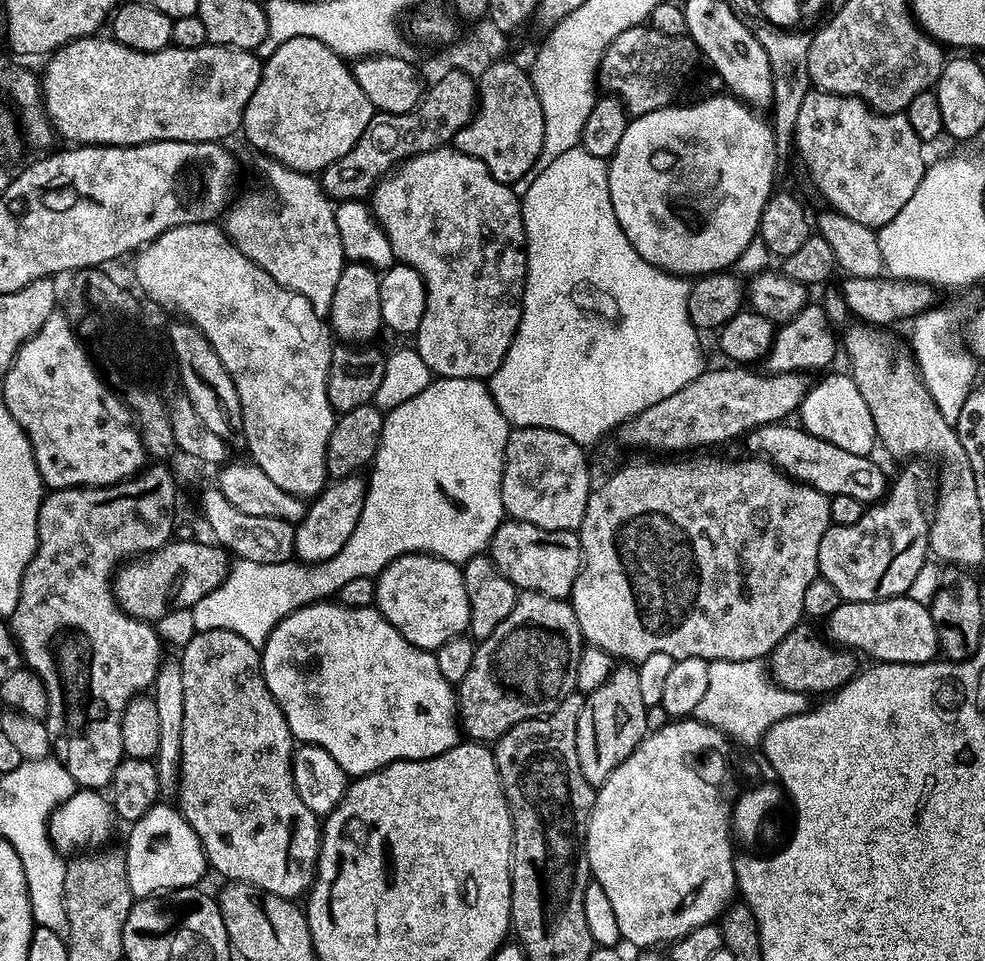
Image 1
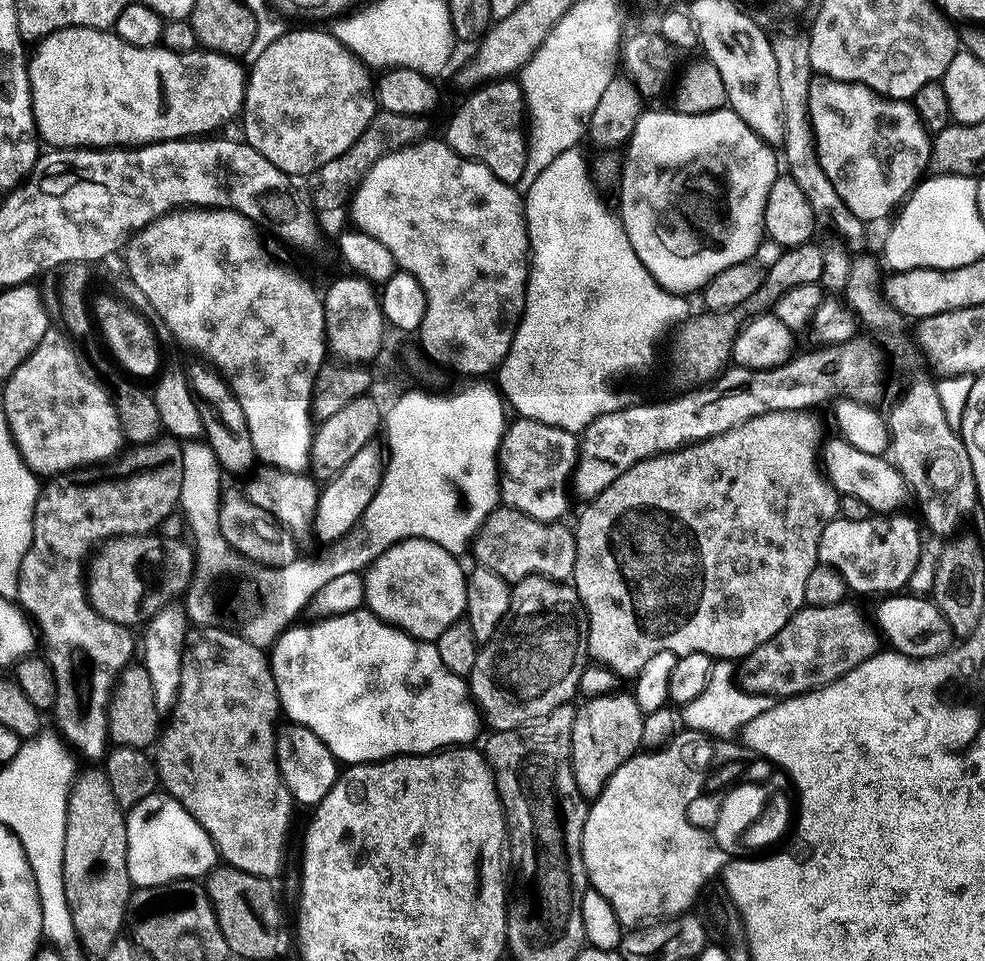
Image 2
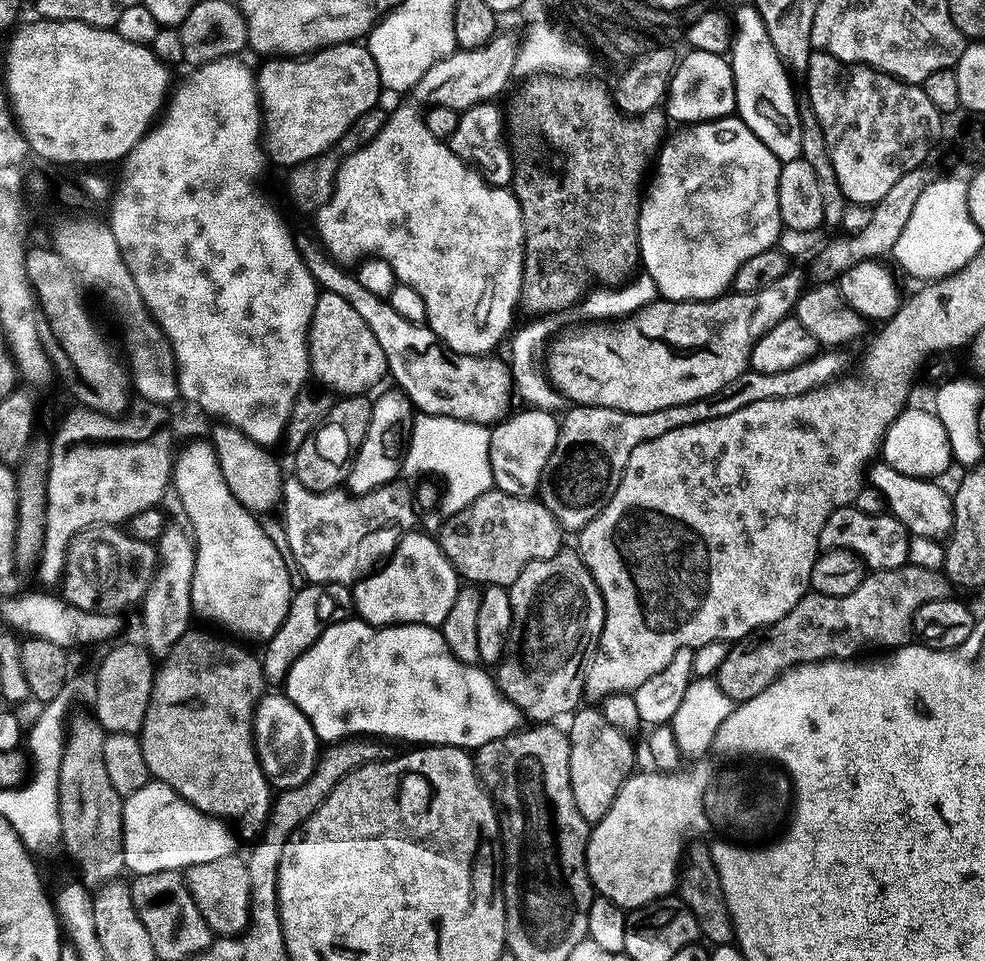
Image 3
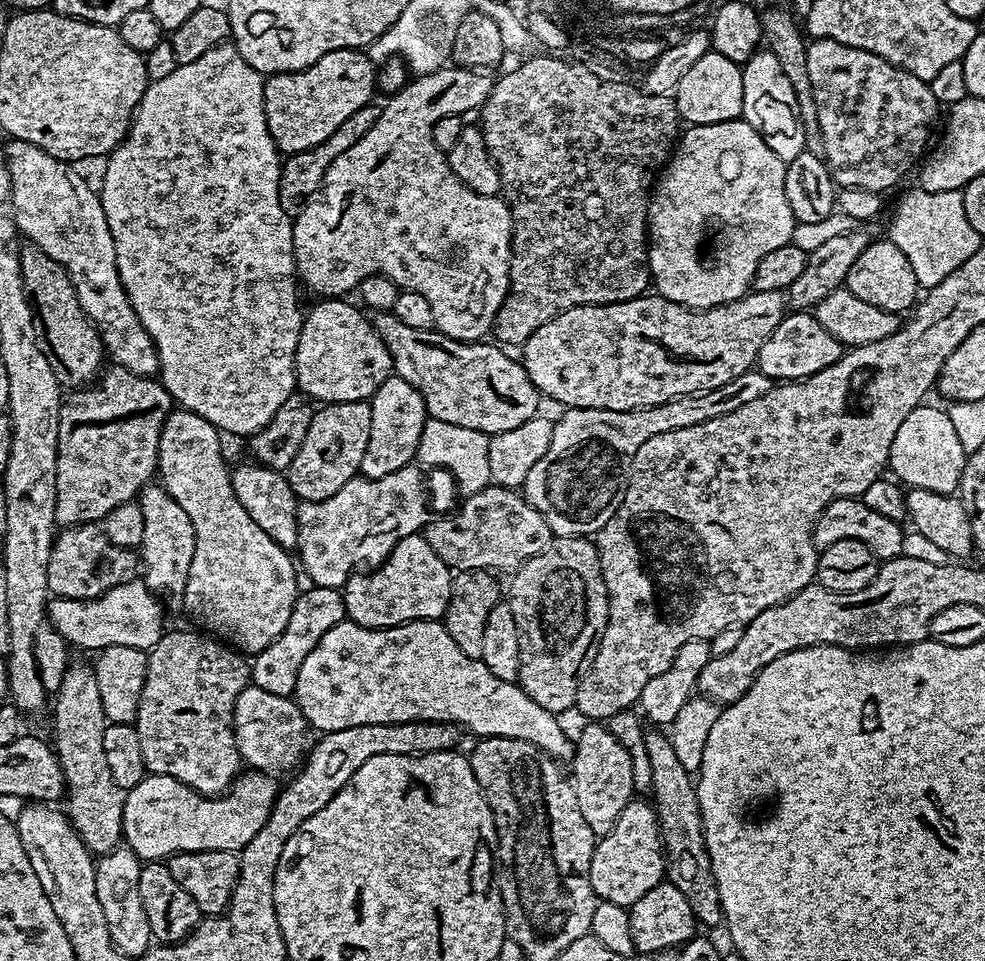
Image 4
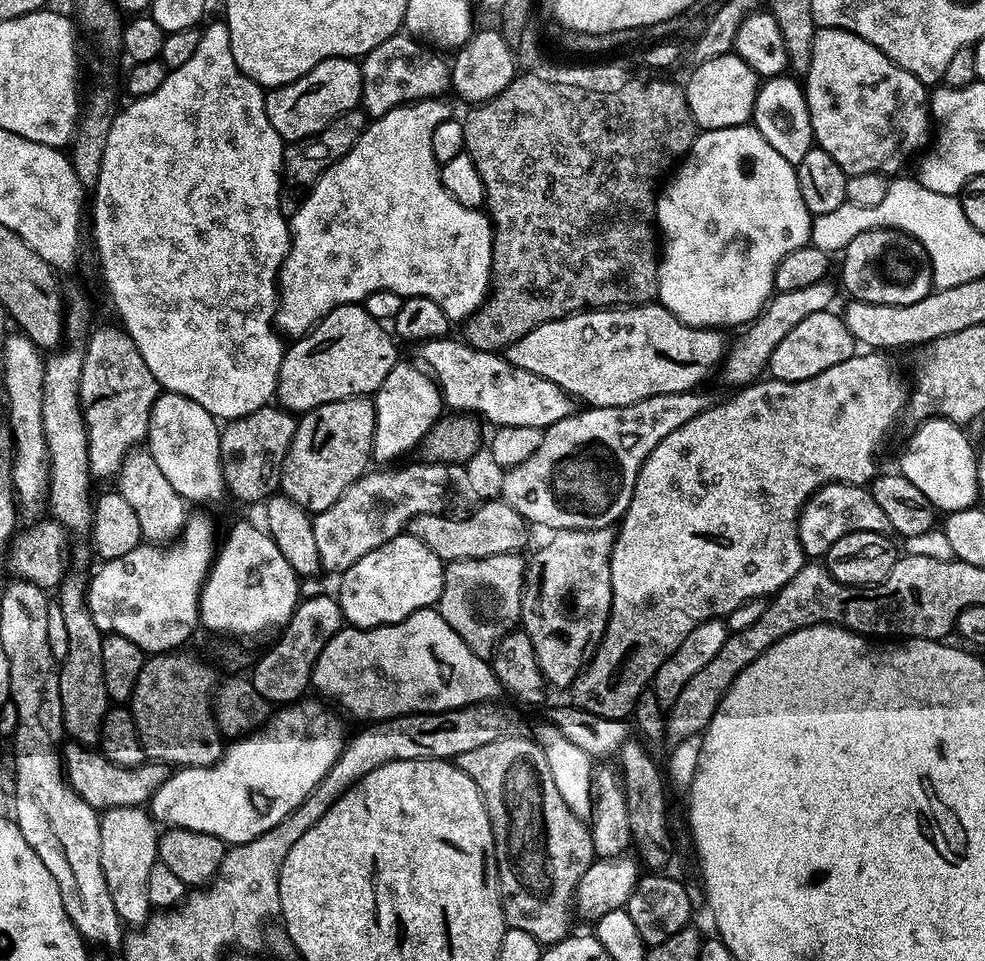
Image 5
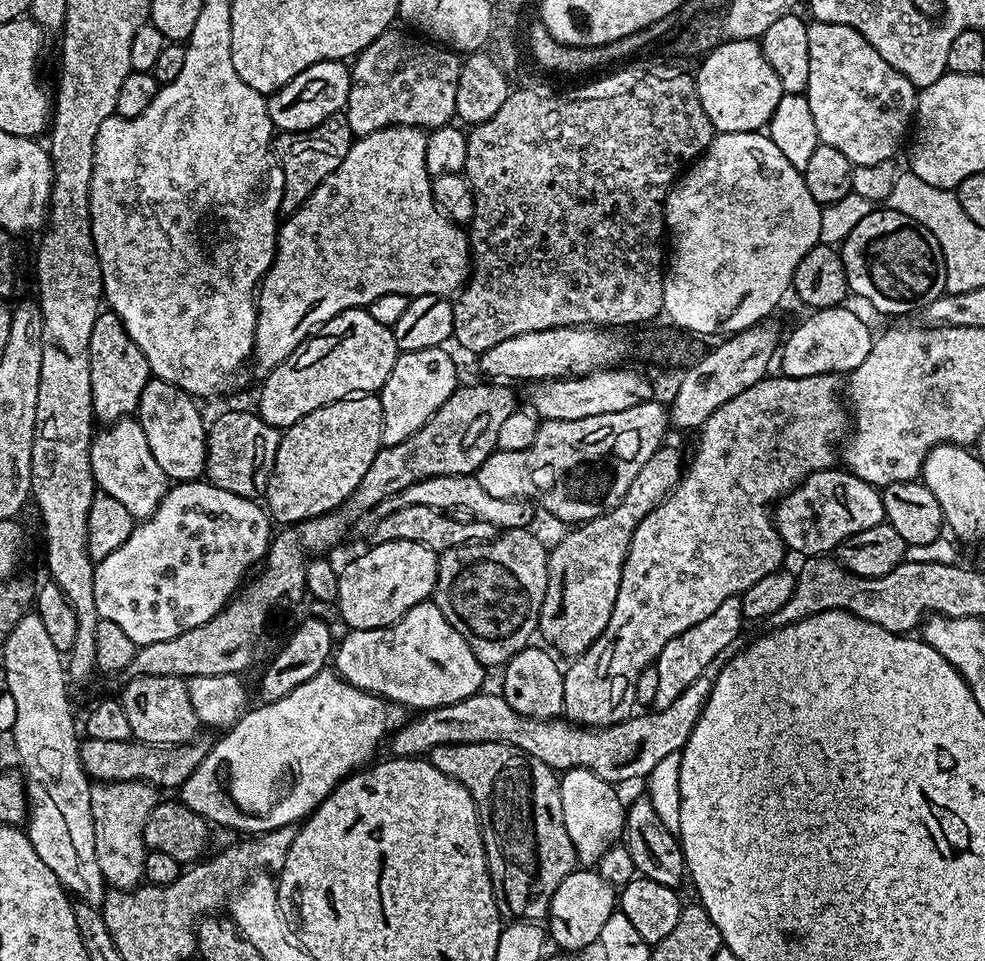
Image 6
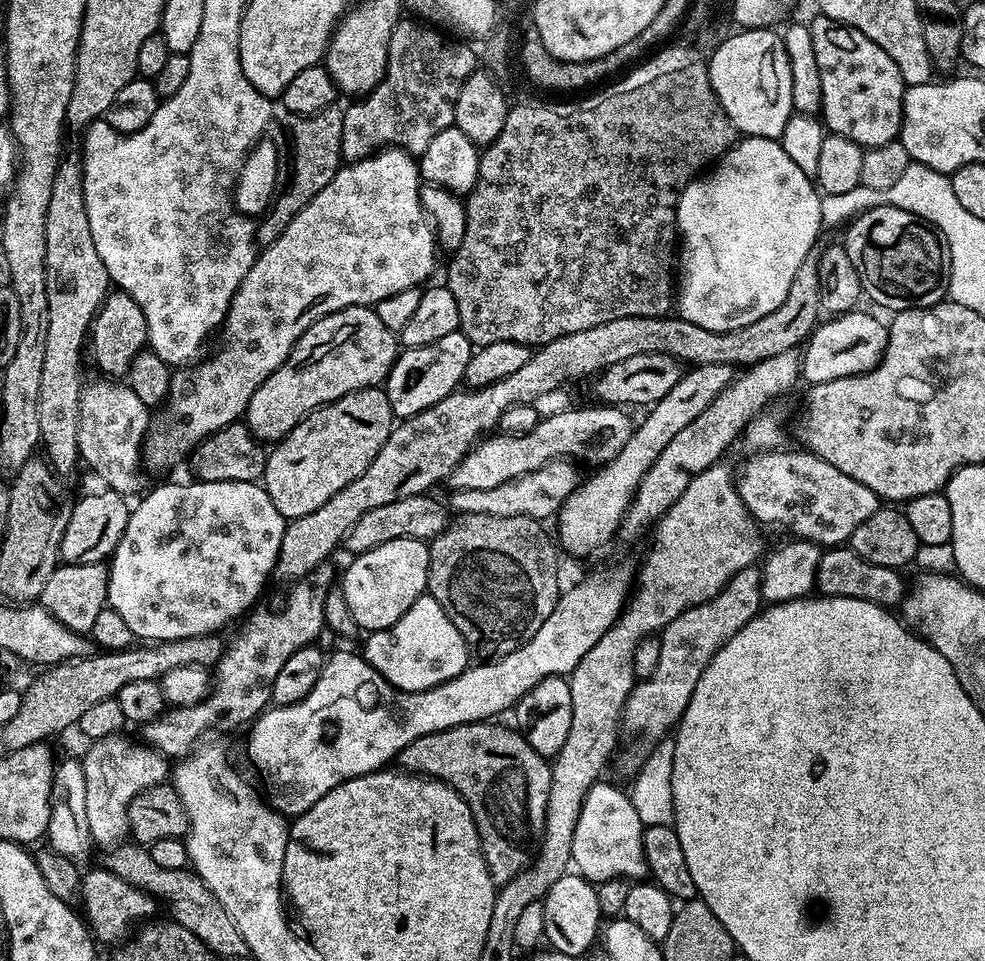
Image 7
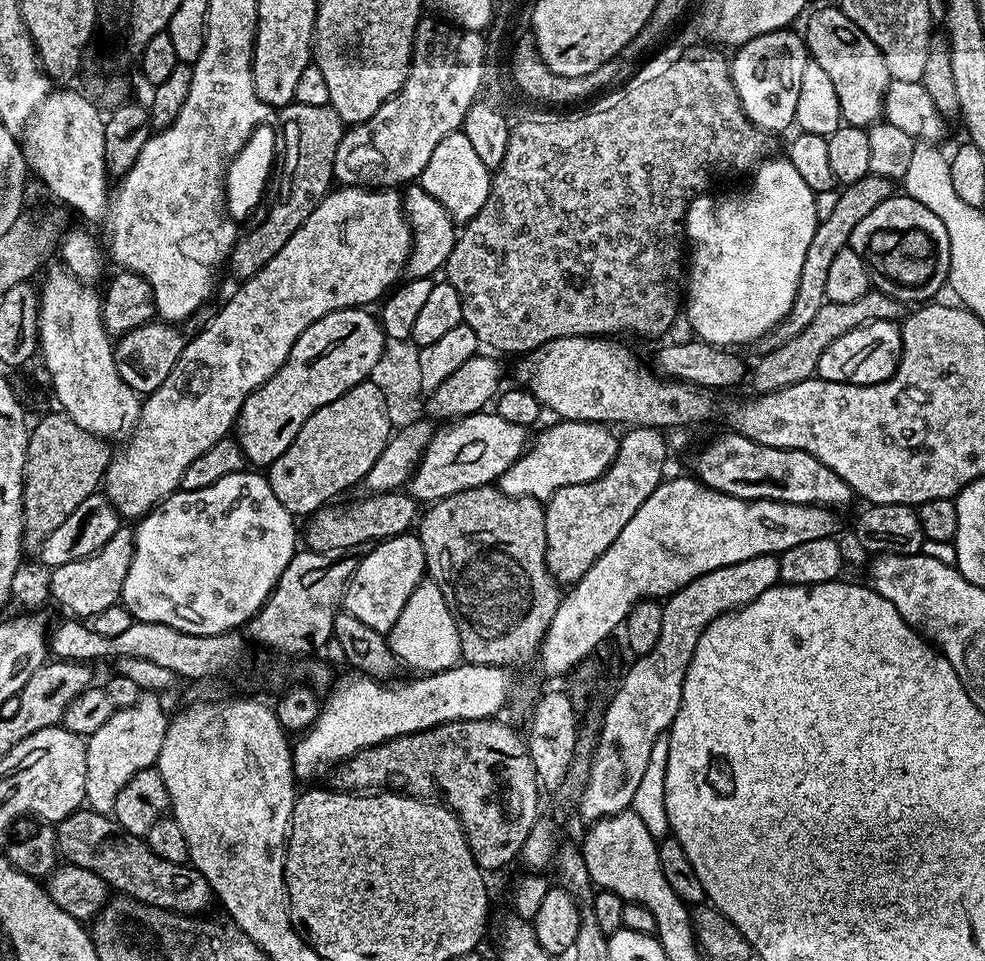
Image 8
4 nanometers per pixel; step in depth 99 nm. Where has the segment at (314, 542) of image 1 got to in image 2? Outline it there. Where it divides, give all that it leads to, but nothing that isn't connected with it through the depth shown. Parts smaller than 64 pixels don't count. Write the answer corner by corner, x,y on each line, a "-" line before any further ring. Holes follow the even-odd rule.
373,442
362,446
362,450
358,450
358,454
350,458
350,462
346,462
344,469
323,485
316,502
314,517
314,532
317,532
322,539
343,541
359,525
366,506
370,506
384,478
386,456
381,445
380,448
378,445
379,443

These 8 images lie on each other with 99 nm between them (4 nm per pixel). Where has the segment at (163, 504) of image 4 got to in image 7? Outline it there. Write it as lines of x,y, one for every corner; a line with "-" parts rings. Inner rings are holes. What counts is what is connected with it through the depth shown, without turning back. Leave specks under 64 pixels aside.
112,378
99,379
93,384
92,381
85,383
80,394
80,460
88,463
89,470
101,480
101,485
121,494
139,493
139,472
142,472
144,437
148,434
150,410
127,383

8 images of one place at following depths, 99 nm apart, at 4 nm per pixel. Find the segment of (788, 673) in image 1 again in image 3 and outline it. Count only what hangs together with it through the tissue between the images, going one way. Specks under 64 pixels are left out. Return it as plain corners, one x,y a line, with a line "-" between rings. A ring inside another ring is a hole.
910,563
892,571
873,571
865,575
858,590
850,590
850,594
827,596
809,591
807,596
796,603
794,610
790,610
790,614
767,625
759,634
735,641
729,647
726,658
722,658
722,666
717,670
714,679
733,702
743,702
762,694
762,690
770,687
785,672
801,665
822,664
827,660
850,660
864,654
859,652
864,652
867,648
895,650
909,643
913,635
912,618
917,610
926,602
947,600
949,596
950,585
940,572
931,572

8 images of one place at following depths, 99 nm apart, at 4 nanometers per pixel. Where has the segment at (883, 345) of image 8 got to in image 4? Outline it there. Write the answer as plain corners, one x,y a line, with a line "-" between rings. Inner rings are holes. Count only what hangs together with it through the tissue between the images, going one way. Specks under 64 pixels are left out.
792,310
778,322
778,330
766,338
755,367
774,382
795,382
818,374
818,370
826,370
826,366
834,366
845,351
845,345
840,344
811,311

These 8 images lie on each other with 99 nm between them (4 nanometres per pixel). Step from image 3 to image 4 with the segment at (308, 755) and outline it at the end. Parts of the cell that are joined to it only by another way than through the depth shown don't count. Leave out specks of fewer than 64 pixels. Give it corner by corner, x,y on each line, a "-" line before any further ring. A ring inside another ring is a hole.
250,682
242,694
238,694
238,702
234,702
234,738
243,763
249,769
269,774
286,771
288,764
295,762
296,755
304,744
304,728
306,729
304,715
292,696
270,694

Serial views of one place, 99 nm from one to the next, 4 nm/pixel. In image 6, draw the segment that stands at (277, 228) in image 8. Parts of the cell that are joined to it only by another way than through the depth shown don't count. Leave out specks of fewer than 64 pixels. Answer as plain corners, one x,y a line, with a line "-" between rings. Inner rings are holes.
342,114
326,118
326,122
305,132
277,135
274,140
274,156
280,159
280,168
284,171
284,193
278,203
279,211
284,214
297,212
310,198
310,194
314,194
316,187
327,176
334,174
338,166
342,166
342,158
346,158
353,139
350,122

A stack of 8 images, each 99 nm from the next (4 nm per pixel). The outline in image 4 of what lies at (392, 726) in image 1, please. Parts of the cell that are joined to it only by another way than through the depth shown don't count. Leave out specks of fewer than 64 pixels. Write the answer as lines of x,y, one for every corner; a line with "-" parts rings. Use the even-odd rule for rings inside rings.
347,618
341,620
326,630
318,646
306,654
306,662
302,662
302,670
298,670
294,699
305,721
311,727
313,724
320,734
367,724
441,720
464,730
469,728
476,738
501,736
525,740
557,762
571,761
574,751
573,737
564,733
563,726
556,721
559,720
557,713
542,710
534,698
520,689
519,683
494,678
480,659
462,654
440,620
411,620
393,628
364,628

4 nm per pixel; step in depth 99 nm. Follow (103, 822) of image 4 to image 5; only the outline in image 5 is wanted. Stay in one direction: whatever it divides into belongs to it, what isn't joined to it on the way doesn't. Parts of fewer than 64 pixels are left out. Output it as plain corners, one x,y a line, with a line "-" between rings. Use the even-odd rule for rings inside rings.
65,575
64,582
58,589
58,595
60,595
58,603
62,610
62,622
66,622
66,654
58,664
64,731
75,743
92,746
100,739
102,718
110,707
106,682
102,678
104,636
90,618
85,577

